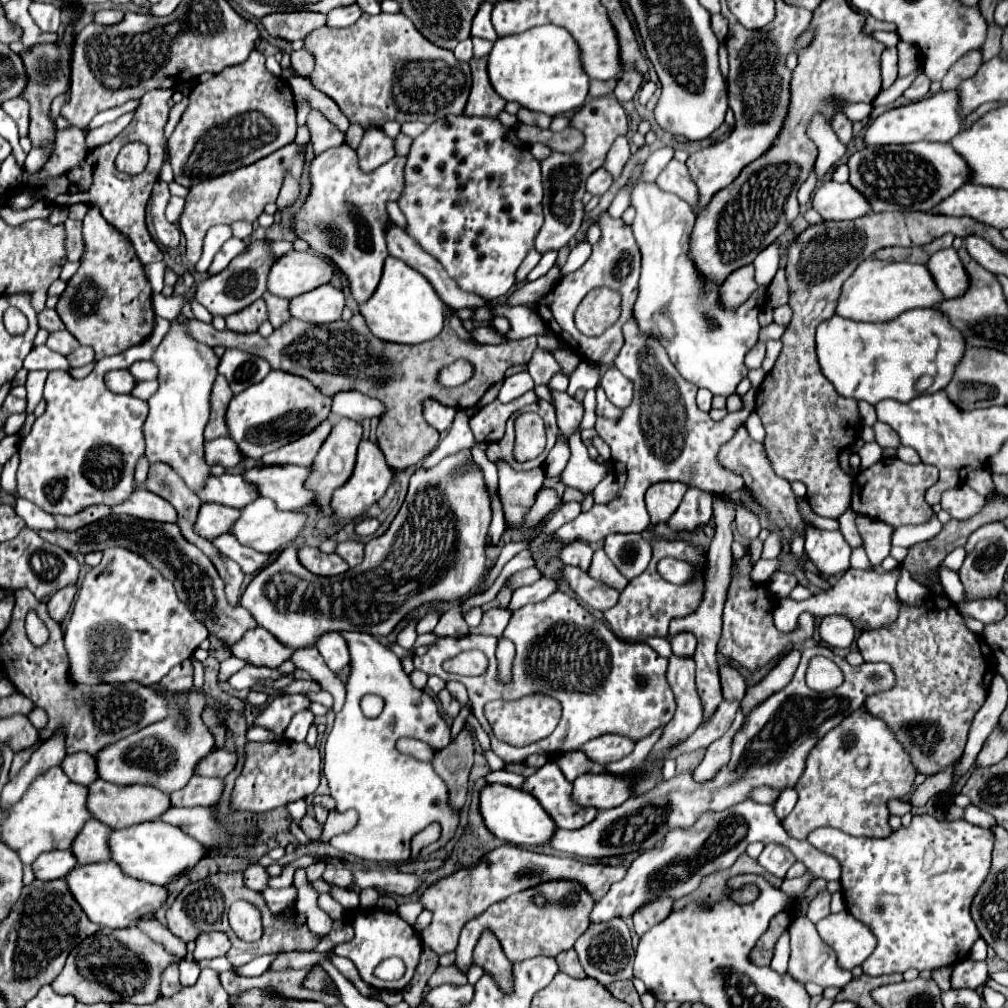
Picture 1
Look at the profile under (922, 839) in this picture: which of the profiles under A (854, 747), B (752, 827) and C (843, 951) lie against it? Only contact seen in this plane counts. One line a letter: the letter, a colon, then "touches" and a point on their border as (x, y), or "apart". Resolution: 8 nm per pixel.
A: touches (846, 833)
B: touches (828, 854)
C: touches (869, 929)

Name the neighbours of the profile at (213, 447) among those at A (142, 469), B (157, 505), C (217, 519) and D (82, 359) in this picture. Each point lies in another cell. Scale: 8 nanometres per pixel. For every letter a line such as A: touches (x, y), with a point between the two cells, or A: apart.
A: apart
B: apart
C: apart
D: apart

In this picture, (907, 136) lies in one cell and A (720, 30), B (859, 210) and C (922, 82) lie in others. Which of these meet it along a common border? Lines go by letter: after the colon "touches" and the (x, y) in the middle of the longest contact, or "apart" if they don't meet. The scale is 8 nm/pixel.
A: apart
B: apart
C: touches (920, 99)

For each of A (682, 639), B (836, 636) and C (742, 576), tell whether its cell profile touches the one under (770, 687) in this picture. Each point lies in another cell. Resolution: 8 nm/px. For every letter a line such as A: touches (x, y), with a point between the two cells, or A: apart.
A: apart
B: apart
C: touches (788, 651)

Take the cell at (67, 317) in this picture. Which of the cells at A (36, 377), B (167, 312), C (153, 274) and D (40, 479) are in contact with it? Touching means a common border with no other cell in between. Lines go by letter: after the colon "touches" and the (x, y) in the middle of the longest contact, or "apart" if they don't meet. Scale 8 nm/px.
A: apart
B: touches (152, 306)
C: touches (147, 280)
D: touches (132, 345)

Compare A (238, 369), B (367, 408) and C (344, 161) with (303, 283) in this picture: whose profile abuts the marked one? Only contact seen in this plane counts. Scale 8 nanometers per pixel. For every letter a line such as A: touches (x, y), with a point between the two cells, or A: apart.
A: apart
B: apart
C: touches (325, 257)

